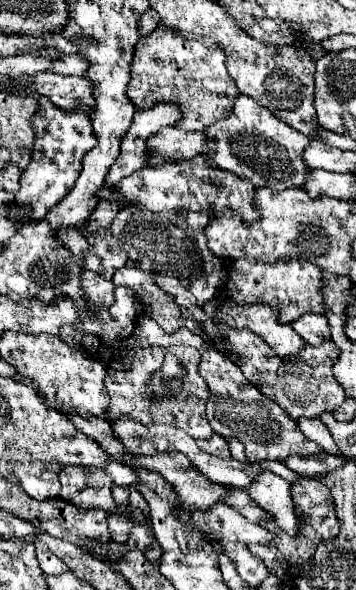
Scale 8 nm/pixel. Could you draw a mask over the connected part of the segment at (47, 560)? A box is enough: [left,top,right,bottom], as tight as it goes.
[36,544,68,574]

